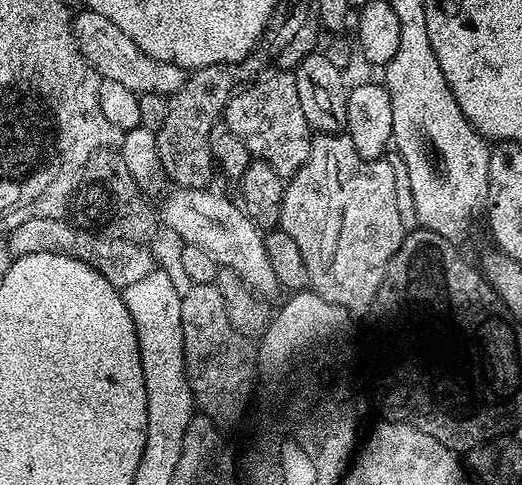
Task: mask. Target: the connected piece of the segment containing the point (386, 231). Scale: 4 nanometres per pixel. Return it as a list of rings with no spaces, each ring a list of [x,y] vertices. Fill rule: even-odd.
[[[322,133],[314,136],[309,142],[309,157],[303,163],[301,170],[288,178],[281,203],[279,227],[283,231],[287,231],[287,235],[291,235],[291,239],[295,239],[299,251],[303,251],[303,263],[307,263],[307,275],[309,276],[308,288],[312,292],[335,303],[350,315],[368,314],[371,303],[375,299],[375,291],[379,291],[379,283],[383,283],[383,275],[387,271],[389,260],[395,255],[395,251],[399,251],[407,232],[403,227],[402,220],[399,219],[398,196],[395,195],[395,171],[384,159],[368,161],[359,155],[355,144],[345,133]]]

